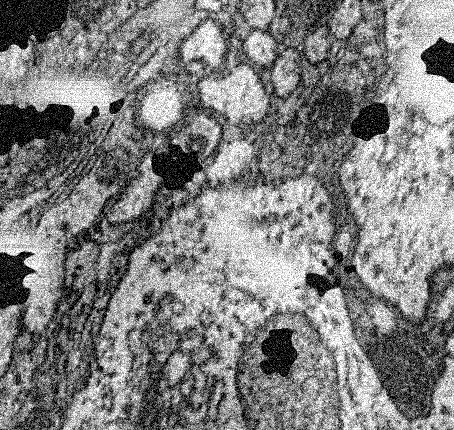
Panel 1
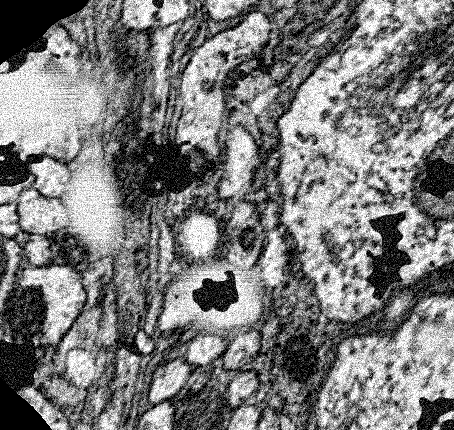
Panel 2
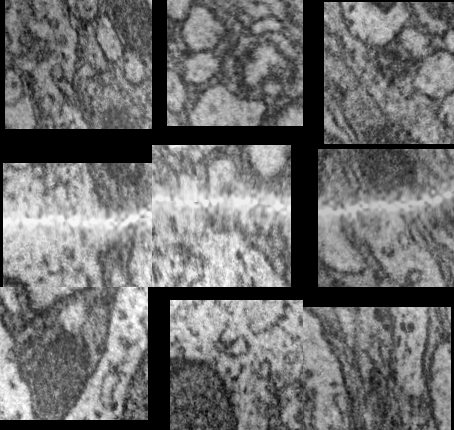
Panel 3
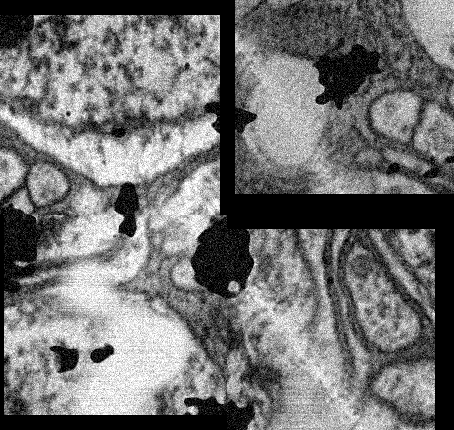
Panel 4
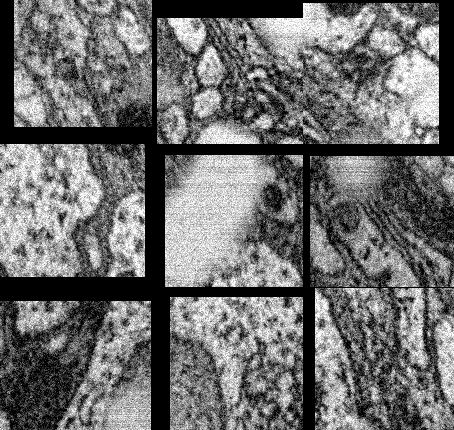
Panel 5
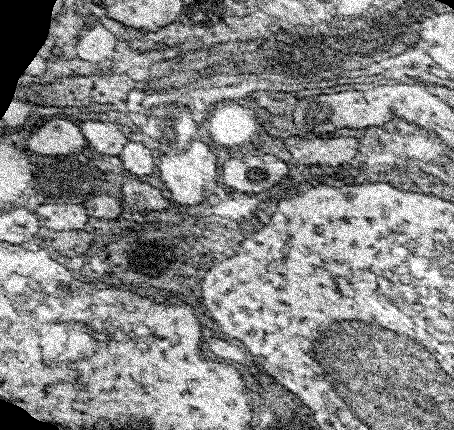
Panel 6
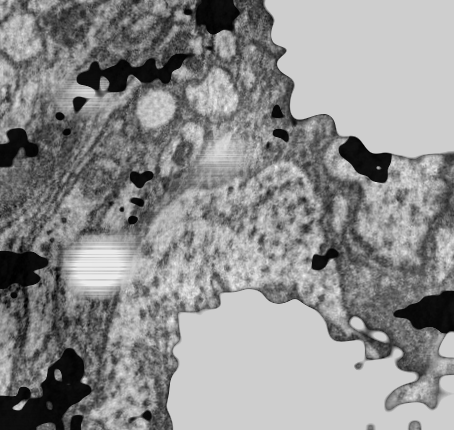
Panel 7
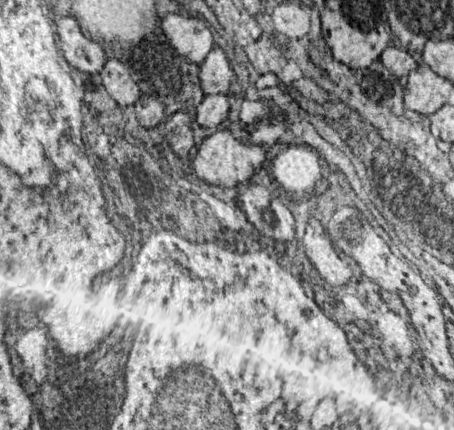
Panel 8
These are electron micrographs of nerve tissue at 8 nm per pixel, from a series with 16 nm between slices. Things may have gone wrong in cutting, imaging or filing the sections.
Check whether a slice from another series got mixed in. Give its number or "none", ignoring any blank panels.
4

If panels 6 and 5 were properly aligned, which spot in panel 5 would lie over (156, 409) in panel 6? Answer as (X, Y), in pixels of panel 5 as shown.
(4, 219)

